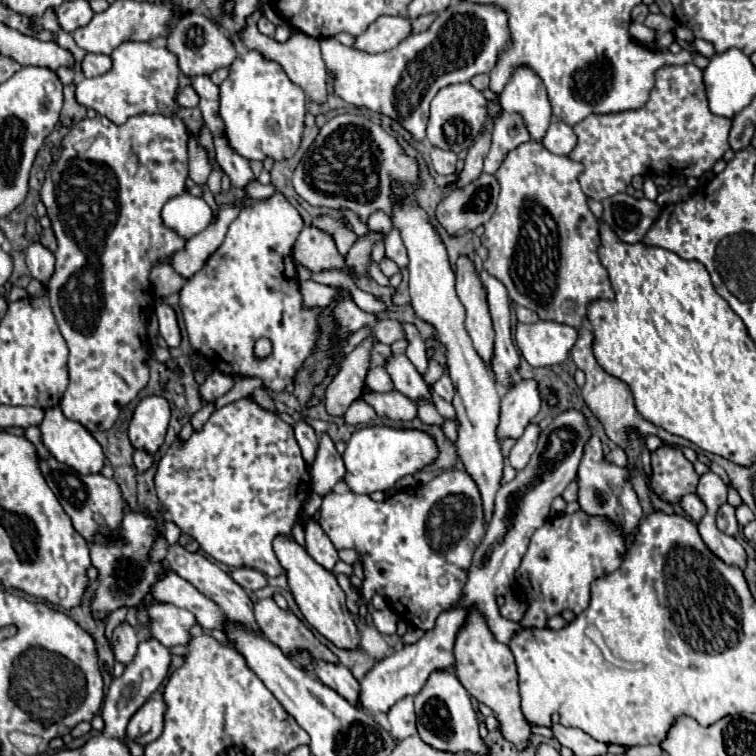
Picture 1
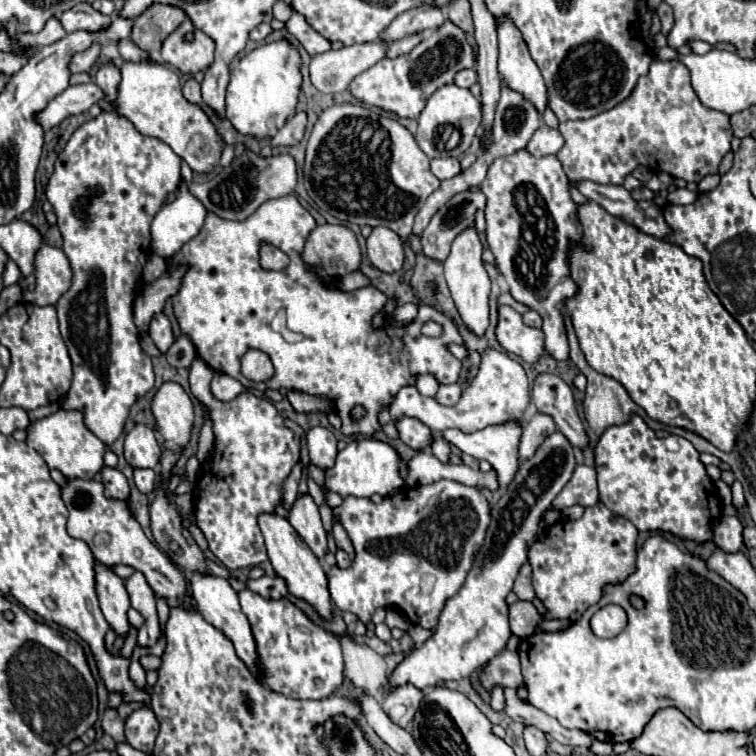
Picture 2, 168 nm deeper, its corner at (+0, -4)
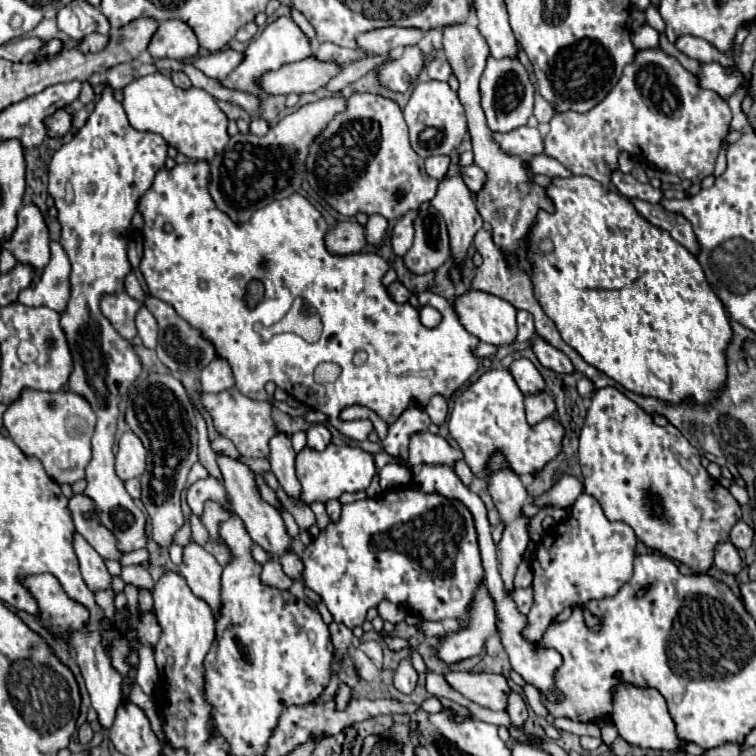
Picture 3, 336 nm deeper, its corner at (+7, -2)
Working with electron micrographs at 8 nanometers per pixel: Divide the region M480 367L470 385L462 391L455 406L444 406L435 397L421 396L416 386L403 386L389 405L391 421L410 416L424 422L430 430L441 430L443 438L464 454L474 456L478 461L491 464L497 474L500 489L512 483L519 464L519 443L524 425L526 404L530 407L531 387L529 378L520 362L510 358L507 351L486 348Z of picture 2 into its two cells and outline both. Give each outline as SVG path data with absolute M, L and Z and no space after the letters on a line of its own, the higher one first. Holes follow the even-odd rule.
M491 347L484 350L481 361L476 376L471 384L463 389L460 401L455 406L444 406L438 403L435 397L421 396L414 385L403 386L389 405L391 421L396 421L402 416L410 416L424 422L433 432L447 428L475 432L486 426L503 424L510 420L524 421L526 404L532 406L532 385L520 362L510 358L507 351Z
M510 420L503 424L486 426L481 430L475 430L475 432L461 432L457 428L447 428L441 430L441 433L450 445L453 444L456 448L459 448L462 453L474 456L478 461L484 460L489 462L493 471L497 474L500 489L503 489L512 483L521 463L518 450L523 425L524 421Z

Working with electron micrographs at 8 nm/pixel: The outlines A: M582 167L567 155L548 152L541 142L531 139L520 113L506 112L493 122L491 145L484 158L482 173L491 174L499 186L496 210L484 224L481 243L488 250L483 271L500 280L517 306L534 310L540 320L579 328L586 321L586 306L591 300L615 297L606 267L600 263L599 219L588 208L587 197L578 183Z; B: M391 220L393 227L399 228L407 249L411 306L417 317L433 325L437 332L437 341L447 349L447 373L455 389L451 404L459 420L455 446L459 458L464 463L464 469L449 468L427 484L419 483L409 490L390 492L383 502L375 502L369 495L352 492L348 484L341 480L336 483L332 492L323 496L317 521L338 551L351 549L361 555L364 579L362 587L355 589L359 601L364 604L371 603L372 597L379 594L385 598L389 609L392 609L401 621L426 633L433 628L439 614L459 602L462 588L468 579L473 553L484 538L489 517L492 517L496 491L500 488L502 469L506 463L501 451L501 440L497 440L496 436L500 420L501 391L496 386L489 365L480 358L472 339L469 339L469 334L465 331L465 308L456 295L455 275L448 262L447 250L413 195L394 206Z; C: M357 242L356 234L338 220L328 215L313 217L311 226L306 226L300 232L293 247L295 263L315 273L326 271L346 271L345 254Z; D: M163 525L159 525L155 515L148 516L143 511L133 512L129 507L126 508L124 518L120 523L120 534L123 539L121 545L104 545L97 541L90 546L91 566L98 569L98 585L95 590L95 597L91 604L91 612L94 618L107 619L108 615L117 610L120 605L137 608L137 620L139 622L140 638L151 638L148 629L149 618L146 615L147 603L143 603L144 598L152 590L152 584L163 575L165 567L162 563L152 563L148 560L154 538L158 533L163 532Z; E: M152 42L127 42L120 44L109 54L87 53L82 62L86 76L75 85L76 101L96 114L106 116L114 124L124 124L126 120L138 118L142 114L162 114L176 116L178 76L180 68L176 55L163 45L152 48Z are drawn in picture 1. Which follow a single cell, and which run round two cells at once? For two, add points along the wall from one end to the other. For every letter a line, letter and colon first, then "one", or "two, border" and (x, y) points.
A: two, border (530, 138), (528, 141), (514, 147), (503, 158), (493, 175)
B: two, border (465, 468), (480, 494), (484, 521), (486, 523)
C: two, border (312, 225), (314, 224), (326, 231), (333, 238), (337, 248), (344, 254)
D: one
E: two, border (111, 55), (112, 65), (109, 70), (99, 75), (86, 77)

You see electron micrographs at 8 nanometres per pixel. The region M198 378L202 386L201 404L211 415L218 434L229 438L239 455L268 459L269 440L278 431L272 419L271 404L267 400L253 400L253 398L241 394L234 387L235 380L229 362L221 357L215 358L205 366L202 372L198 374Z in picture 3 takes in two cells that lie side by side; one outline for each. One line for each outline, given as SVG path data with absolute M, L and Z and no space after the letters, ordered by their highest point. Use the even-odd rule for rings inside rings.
M221 357L215 358L198 374L202 391L218 394L234 388L235 380L229 362Z
M235 387L218 394L202 391L200 399L202 406L211 415L218 434L229 438L239 455L268 459L270 452L269 440L277 434L278 428L274 425L272 407L267 400L253 400L253 398L241 394Z

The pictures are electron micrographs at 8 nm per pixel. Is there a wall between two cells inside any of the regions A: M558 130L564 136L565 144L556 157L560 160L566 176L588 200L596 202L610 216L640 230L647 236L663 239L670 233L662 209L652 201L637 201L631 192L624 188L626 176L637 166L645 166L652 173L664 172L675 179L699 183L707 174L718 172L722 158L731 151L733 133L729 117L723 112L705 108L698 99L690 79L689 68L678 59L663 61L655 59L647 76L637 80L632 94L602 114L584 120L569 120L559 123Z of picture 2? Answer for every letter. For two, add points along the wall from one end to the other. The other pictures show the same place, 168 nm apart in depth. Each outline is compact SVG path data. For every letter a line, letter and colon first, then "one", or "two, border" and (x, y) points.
A: two, border (623, 185), (581, 180), (576, 186)

